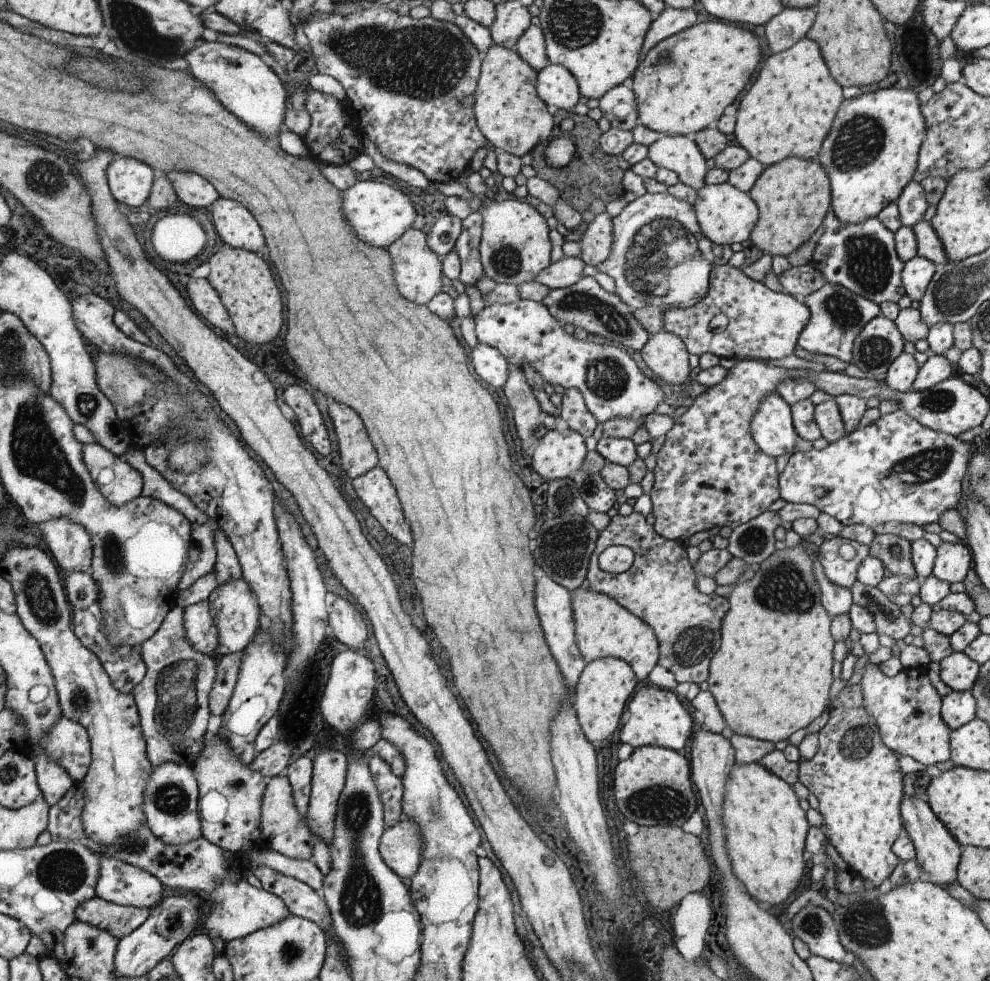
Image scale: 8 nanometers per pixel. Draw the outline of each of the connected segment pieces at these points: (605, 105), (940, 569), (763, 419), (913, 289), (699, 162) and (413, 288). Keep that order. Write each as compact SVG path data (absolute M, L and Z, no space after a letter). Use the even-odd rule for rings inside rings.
M626 83L611 88L599 98L598 109L615 129L631 131L638 124L637 99Z
M942 542L937 548L933 575L949 584L964 582L973 566L972 556L966 543Z
M776 391L768 394L751 423L751 433L756 444L768 456L782 456L788 450L794 451L798 434L792 424L791 406Z
M914 256L905 263L903 271L901 272L901 279L905 294L907 294L912 301L919 302L924 296L932 276L934 276L936 265L930 260L922 256Z
M666 135L649 146L649 159L658 169L670 169L684 184L700 190L706 184L707 158L686 135Z
M416 228L408 229L388 247L388 252L392 252L392 270L396 272L396 284L400 284L400 292L404 292L408 300L427 306L442 288L442 264L438 254L426 244L424 231Z

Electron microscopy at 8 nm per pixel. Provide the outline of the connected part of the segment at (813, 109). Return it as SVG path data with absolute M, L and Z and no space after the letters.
M807 36L788 50L774 53L764 60L762 70L756 75L748 92L741 96L738 115L735 116L735 136L738 144L750 157L762 163L764 168L782 162L788 157L816 161L828 130L843 101L843 87L826 68L820 47Z

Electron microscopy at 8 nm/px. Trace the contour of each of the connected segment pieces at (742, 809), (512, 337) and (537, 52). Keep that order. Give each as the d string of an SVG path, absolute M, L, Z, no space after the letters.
M736 762L728 776L724 804L722 804L722 824L728 826L728 828L724 826L724 836L728 832L728 844L732 844L732 862L736 860L736 868L732 866L732 872L736 870L734 876L741 881L742 886L751 896L770 906L778 906L786 902L800 886L800 880L804 878L805 840L809 826L806 812L800 807L799 801L787 781L758 762L750 762L750 764Z
M520 299L512 304L485 306L480 314L476 314L474 322L478 342L498 348L509 364L520 369L524 366L536 368L536 372L552 386L578 388L597 422L605 423L611 418L638 420L654 412L664 401L662 390L640 372L626 350L610 342L592 342L588 338L578 340L560 326L541 302Z
M532 25L516 43L514 48L521 57L535 70L546 68L550 62L547 56L547 42L543 29Z

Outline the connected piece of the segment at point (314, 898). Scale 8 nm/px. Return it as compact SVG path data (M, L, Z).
M258 866L253 875L260 880L262 889L281 897L290 909L290 914L315 921L324 931L332 930L330 910L310 886L286 876L270 866Z

